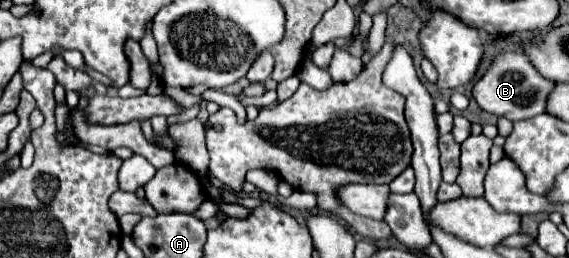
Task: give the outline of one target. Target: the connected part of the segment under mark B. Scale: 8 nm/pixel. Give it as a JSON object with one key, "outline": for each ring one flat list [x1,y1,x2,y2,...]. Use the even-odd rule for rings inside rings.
{"outline":[[505,52,505,54,497,54,491,62,491,66,487,68,487,72,475,82,473,86,473,98,477,100,477,104,495,114,495,116,507,116,509,120,525,120,525,118,533,118,541,112,545,112,545,100,549,96,549,92,553,90,553,82,545,80,527,60,527,56,523,56,521,52]]}

